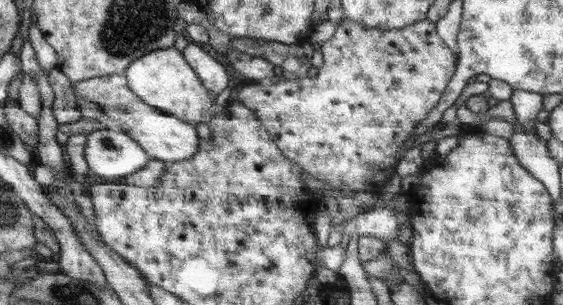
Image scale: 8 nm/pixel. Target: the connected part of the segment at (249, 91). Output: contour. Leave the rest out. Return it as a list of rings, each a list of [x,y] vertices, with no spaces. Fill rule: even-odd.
[[[344,19],[337,23],[335,34],[321,44],[320,50],[323,66],[315,78],[301,83],[276,78],[268,86],[252,82],[242,86],[236,98],[253,109],[281,151],[304,173],[320,178],[334,189],[348,186],[352,192],[380,193],[382,184],[388,182],[386,178],[392,178],[396,172],[404,142],[448,90],[457,70],[454,51],[436,33],[434,22],[427,19],[400,30],[368,28]]]

